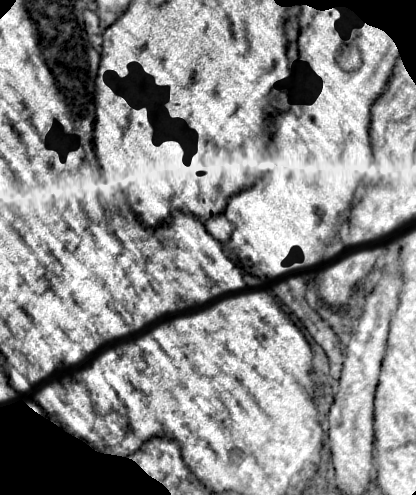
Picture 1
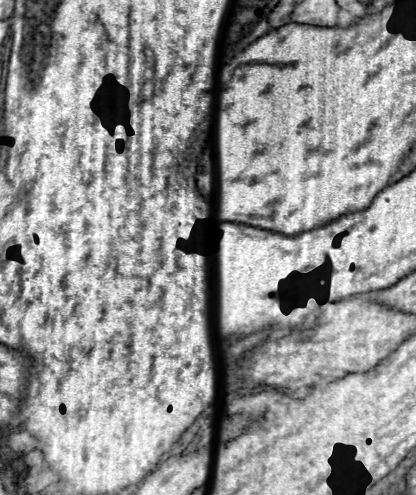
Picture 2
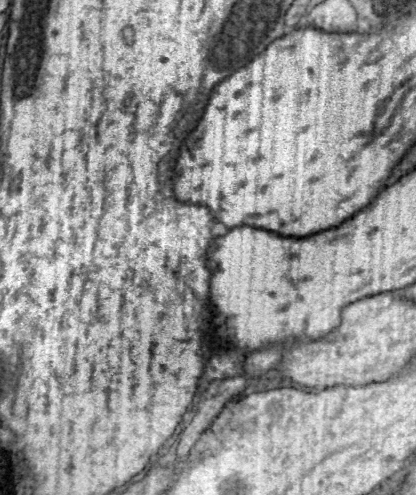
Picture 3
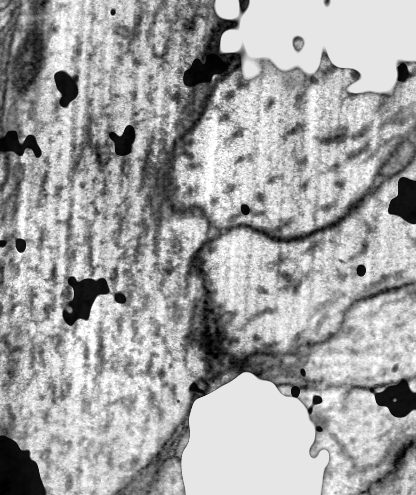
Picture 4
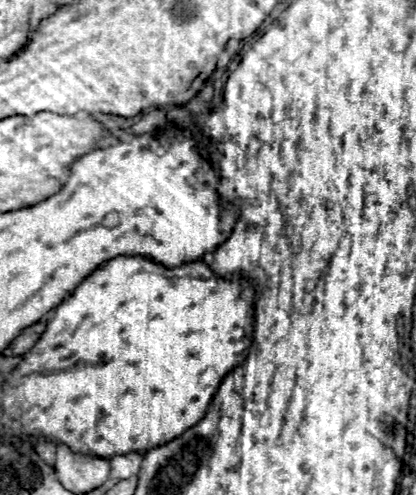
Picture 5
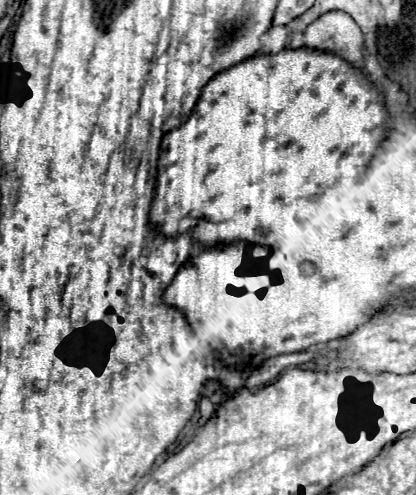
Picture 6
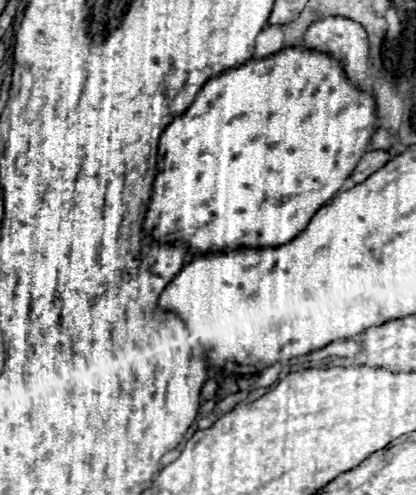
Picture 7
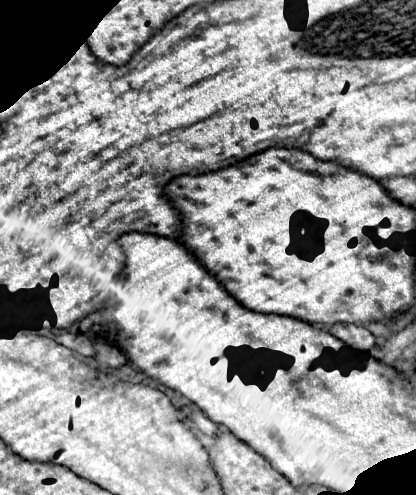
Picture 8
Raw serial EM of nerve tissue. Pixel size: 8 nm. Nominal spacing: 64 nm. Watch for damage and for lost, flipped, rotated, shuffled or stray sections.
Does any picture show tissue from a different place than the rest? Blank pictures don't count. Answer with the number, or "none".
none

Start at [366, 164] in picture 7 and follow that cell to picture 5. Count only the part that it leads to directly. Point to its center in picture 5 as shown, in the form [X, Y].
[20, 343]

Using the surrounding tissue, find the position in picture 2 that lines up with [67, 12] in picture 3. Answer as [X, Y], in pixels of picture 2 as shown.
[75, 13]

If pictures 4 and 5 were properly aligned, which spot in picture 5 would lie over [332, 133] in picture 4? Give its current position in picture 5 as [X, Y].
[85, 363]

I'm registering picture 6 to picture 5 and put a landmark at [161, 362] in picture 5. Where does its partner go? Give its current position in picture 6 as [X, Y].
[250, 138]

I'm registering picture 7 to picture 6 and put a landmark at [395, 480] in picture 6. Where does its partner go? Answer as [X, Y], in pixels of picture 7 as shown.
[394, 484]

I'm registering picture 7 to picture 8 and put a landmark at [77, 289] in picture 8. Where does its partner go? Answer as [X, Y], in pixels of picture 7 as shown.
[173, 382]

